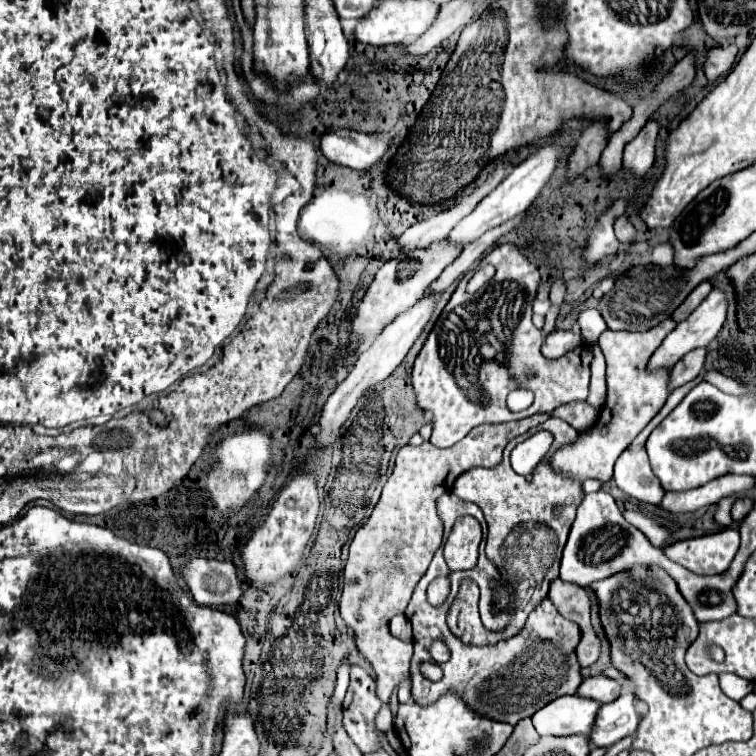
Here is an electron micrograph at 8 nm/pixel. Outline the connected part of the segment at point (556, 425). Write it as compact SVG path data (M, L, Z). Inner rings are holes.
M548 419L546 423L542 423L540 427L536 427L534 431L540 431L540 429L546 429L554 435L554 441L552 441L552 447L550 447L550 453L554 453L560 445L566 445L566 443L572 443L576 437L578 437L578 431L572 429L566 421L560 421L560 419Z

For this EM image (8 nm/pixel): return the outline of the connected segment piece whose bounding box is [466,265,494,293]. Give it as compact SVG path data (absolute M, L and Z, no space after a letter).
M486 265L486 267L478 269L478 271L472 275L472 279L468 281L466 293L474 293L474 291L478 291L486 281L490 281L490 277L494 277L494 267Z

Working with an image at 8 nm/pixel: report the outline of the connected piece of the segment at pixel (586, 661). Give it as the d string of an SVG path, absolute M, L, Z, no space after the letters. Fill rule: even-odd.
M582 633L582 639L580 639L578 649L576 649L576 655L578 655L580 667L592 665L598 659L598 655L600 655L600 641L598 641L598 637L588 637L586 639L584 633Z

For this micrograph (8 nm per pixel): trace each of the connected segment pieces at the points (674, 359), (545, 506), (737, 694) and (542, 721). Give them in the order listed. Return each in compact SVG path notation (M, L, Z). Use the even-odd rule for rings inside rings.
M712 289L710 295L690 313L690 317L684 319L682 323L678 323L676 329L666 335L662 345L650 357L646 369L650 369L650 371L654 371L654 369L672 369L688 351L698 349L698 347L706 347L718 335L718 331L722 329L722 323L726 321L726 307L728 305L726 305L724 293L720 289Z
M520 437L512 439L506 445L502 461L496 467L492 467L492 469L476 467L476 469L470 469L464 475L460 475L454 483L454 493L466 501L474 501L484 511L484 517L488 521L486 555L490 561L492 561L492 539L494 539L494 555L500 555L500 547L502 547L504 539L518 523L540 521L540 523L548 525L552 531L556 531L556 549L552 553L554 555L552 565L560 565L560 555L556 555L556 553L560 553L564 549L570 525L574 521L574 509L580 505L584 493L582 493L578 481L564 481L558 473L552 473L552 469L548 469L548 461L538 463L538 467L532 473L532 479L520 477L510 465L510 451L518 443L520 443ZM556 507L560 509L558 515L554 513Z
M720 673L720 689L734 701L740 702L746 695L753 692L754 683L746 681L730 673Z
M564 695L536 711L532 721L540 735L590 735L598 707L600 705L592 699L584 699L580 695Z

